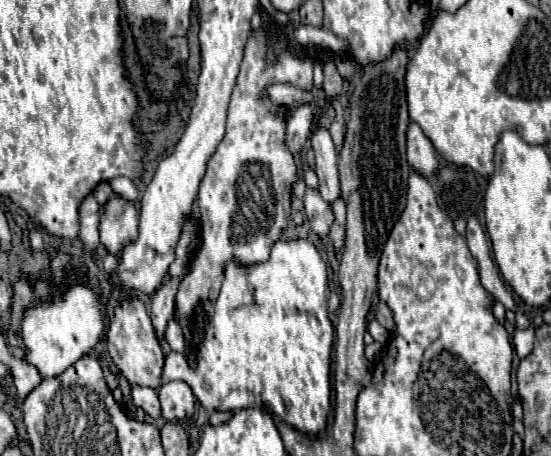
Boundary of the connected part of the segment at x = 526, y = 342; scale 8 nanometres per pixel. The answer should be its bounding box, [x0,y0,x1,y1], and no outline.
[513,333,535,359]

